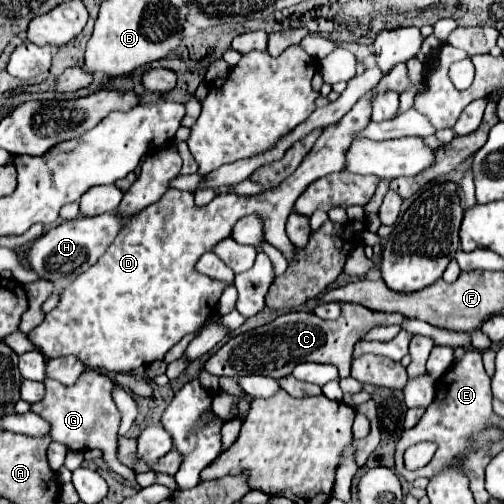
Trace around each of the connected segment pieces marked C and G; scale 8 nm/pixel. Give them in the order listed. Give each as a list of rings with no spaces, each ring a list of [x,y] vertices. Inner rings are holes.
[[[343,303],[341,317],[337,321],[323,321],[317,315],[307,315],[307,313],[309,311],[289,311],[263,327],[231,337],[205,363],[205,371],[209,371],[211,375],[255,373],[255,375],[281,379],[291,375],[297,363],[315,361],[315,363],[333,363],[339,369],[341,377],[349,377],[355,343],[363,339],[377,325],[401,325],[405,321],[401,313],[379,313],[355,303]],[[295,313],[303,313],[303,315],[295,315]]]
[[[87,369],[83,377],[77,379],[75,385],[67,387],[55,379],[47,379],[45,387],[47,393],[39,403],[31,405],[31,411],[41,415],[51,425],[51,439],[57,443],[67,445],[71,451],[87,451],[87,449],[99,449],[103,451],[104,461],[108,468],[124,479],[134,480],[136,473],[123,465],[117,458],[119,437],[119,425],[121,425],[121,413],[111,397],[113,381],[99,371]]]

